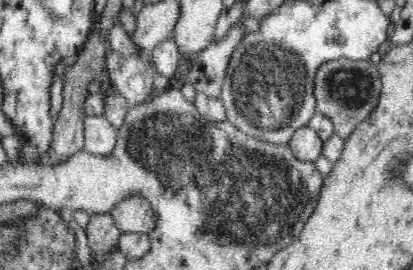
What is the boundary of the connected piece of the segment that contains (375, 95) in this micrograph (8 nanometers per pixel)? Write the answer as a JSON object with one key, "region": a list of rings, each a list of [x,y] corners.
{"region":[[[339,58],[326,62],[317,69],[314,78],[316,112],[329,117],[334,124],[334,132],[344,140],[372,113],[379,102],[380,92],[379,69],[370,59],[357,61]]]}

